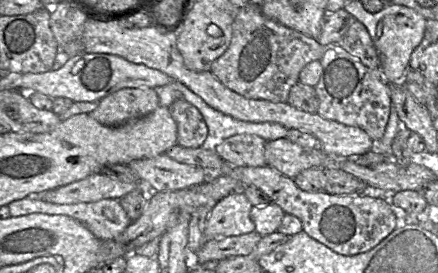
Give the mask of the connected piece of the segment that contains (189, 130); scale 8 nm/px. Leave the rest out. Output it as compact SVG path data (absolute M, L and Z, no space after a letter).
M183 99L169 107L177 125L177 144L197 148L208 144L208 127L200 111Z

